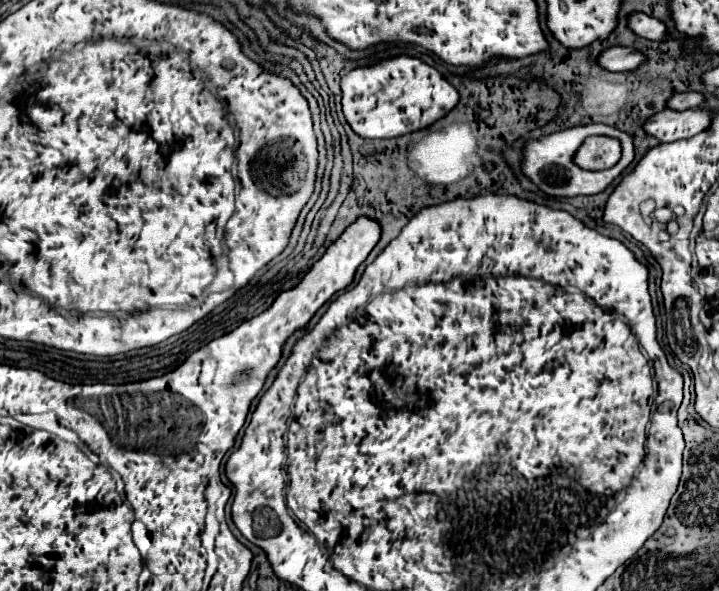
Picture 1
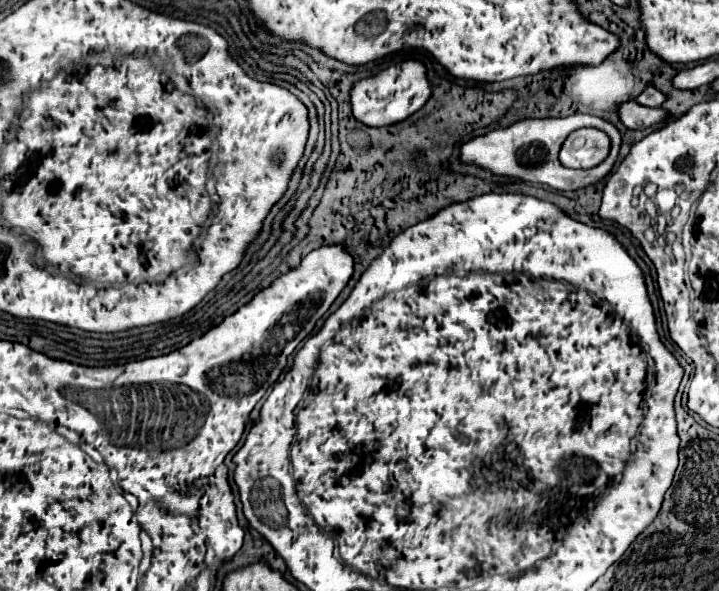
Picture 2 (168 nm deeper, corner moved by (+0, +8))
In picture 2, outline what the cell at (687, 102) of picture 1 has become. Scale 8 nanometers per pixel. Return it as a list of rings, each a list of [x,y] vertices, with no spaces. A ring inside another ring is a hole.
[[[648,86],[640,96],[636,96],[636,98],[634,98],[634,102],[642,104],[642,106],[652,106],[652,108],[662,106],[662,102],[664,102],[664,100],[666,100],[666,96],[664,96],[660,90],[656,90],[654,86]]]

